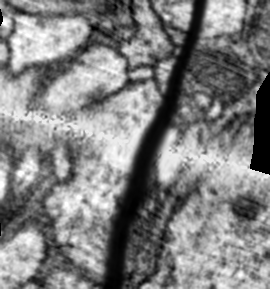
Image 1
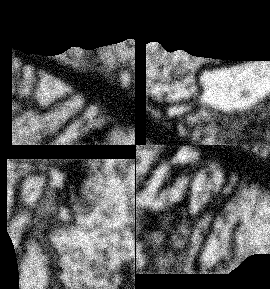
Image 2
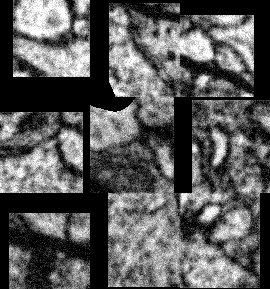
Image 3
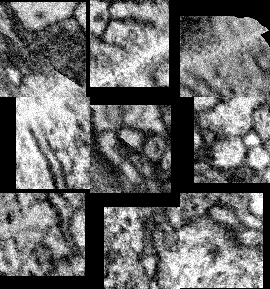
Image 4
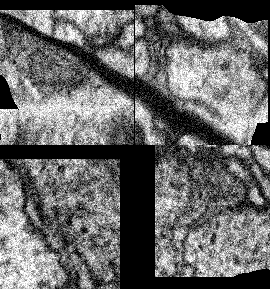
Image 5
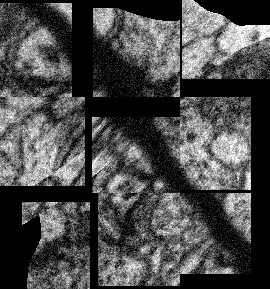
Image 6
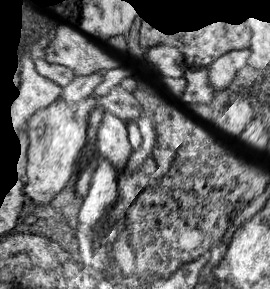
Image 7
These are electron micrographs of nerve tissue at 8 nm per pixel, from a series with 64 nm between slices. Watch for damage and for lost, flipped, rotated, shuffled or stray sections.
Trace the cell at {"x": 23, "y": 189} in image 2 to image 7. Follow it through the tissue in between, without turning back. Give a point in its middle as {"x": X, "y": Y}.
{"x": 81, "y": 88}

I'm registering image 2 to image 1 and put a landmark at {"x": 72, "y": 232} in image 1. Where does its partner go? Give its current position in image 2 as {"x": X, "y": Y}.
{"x": 65, "y": 265}

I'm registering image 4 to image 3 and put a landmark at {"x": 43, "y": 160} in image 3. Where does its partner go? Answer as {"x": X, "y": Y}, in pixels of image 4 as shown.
{"x": 202, "y": 243}

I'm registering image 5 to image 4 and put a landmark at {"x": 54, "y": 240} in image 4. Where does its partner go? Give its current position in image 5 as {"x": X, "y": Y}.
{"x": 59, "y": 279}

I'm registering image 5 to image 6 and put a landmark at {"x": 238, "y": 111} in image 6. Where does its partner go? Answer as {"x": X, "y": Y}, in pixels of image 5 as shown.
{"x": 46, "y": 76}

